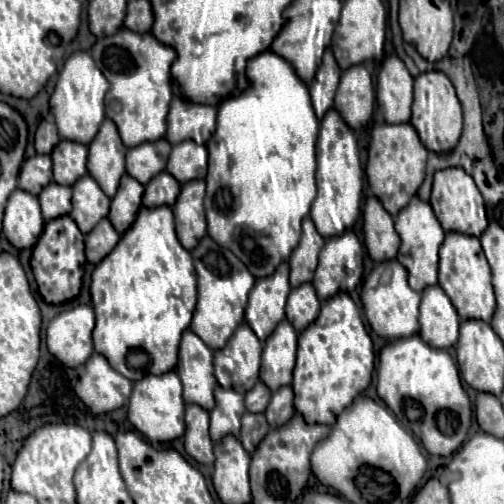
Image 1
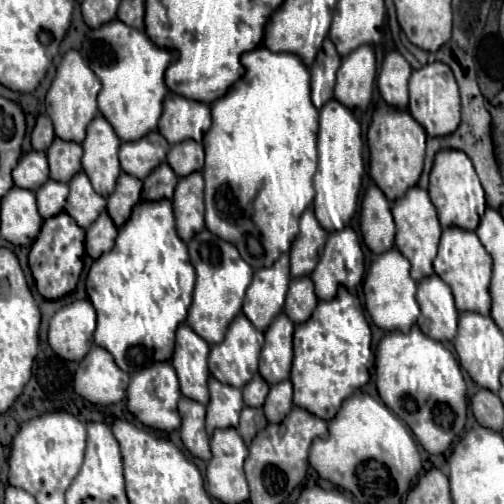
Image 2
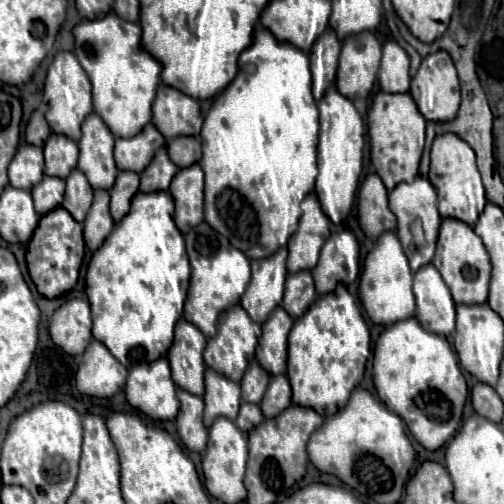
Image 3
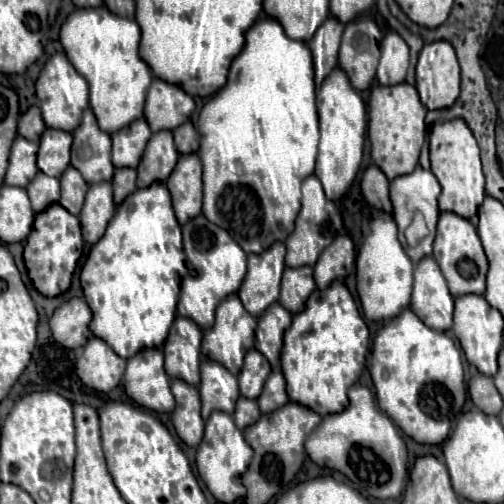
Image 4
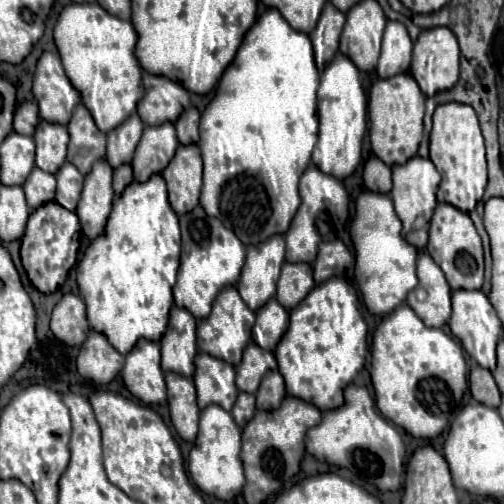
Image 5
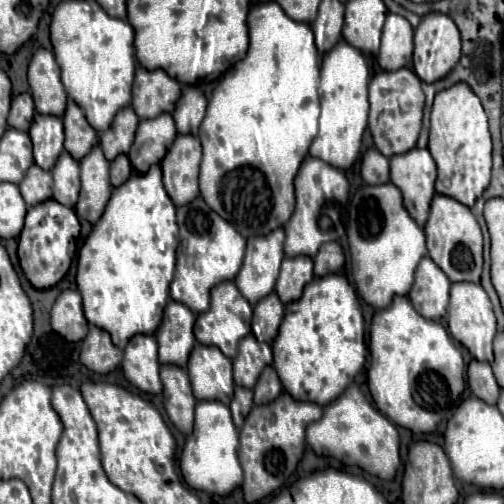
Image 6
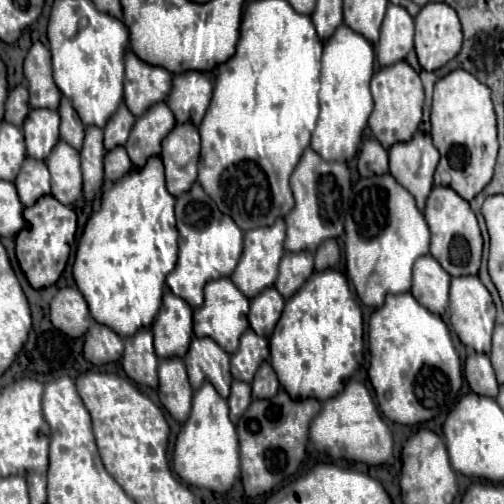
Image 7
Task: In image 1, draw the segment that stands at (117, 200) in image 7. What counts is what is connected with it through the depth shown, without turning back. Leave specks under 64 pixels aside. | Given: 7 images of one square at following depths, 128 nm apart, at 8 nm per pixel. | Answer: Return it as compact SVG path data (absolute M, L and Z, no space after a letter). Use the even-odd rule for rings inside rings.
M140 208L136 224L124 232L116 248L96 266L90 284L92 304L96 310L94 352L102 354L116 372L136 382L148 374L176 370L178 346L182 332L188 330L196 308L196 272L190 252L180 244L174 230L172 208Z

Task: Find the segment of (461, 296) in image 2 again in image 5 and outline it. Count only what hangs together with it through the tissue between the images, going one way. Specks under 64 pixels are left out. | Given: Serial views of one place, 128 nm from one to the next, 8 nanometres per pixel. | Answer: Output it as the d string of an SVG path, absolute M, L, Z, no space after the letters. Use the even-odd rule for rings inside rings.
M438 204L430 222L428 254L446 274L452 290L480 290L484 284L484 253L480 236L468 214L452 208L452 204Z

